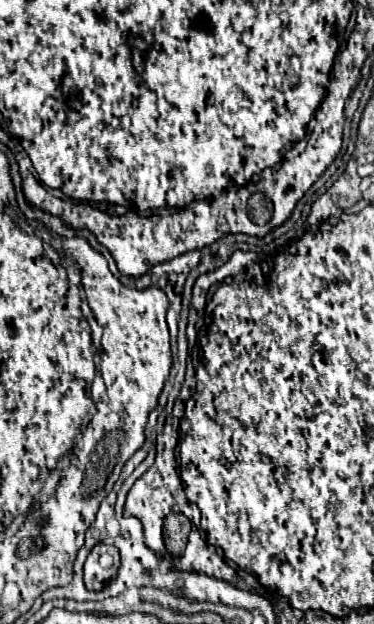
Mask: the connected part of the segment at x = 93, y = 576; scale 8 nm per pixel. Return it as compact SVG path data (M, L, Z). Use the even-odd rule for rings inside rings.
M98 542L92 552L88 554L86 558L86 564L84 564L84 584L88 590L102 590L110 580L116 578L116 572L120 568L120 552L116 546L110 546L110 544L104 544L104 542ZM100 556L112 556L112 566L110 568L102 568L100 564Z

